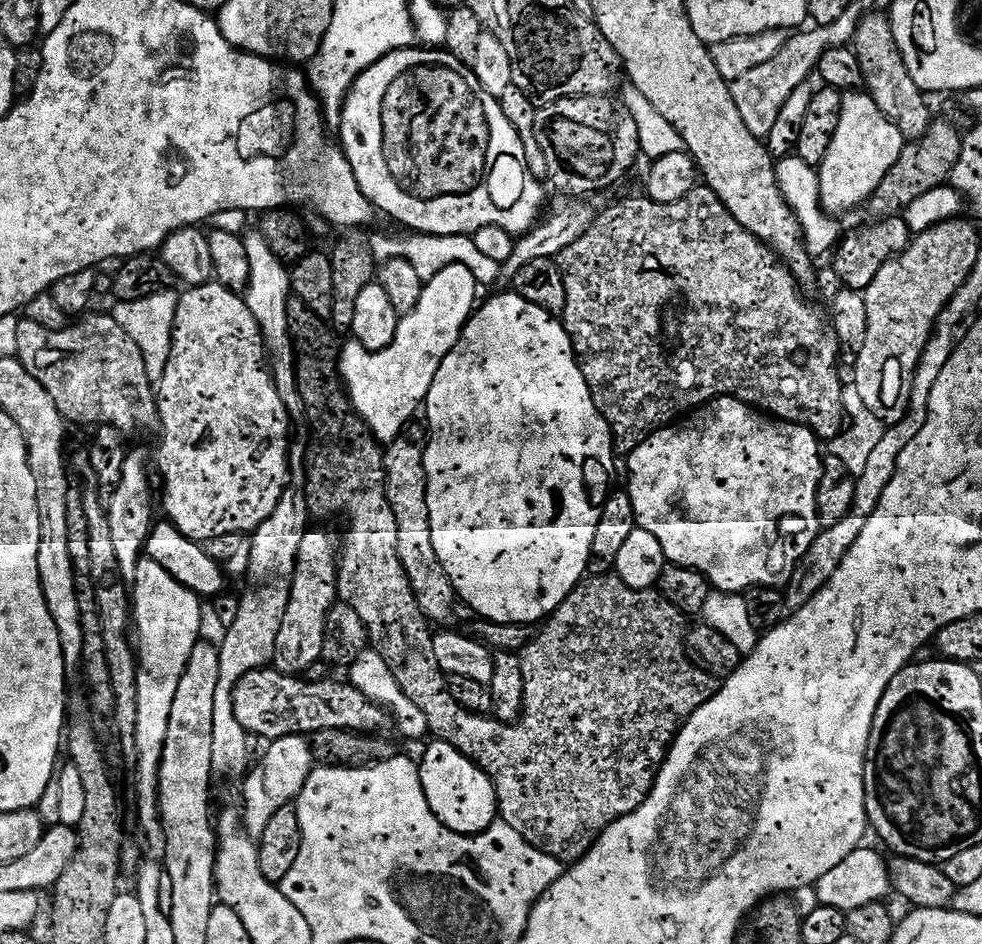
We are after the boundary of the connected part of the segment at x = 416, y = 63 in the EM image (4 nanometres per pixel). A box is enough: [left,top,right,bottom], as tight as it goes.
[338,46,544,238]

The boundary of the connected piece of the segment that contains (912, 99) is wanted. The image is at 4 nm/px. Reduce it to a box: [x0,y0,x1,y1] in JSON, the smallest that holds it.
[852,12,932,141]

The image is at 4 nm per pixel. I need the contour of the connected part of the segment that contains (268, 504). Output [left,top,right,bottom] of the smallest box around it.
[158,282,290,542]

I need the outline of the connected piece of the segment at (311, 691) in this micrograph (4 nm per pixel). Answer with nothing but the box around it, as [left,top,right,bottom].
[234,666,390,742]

